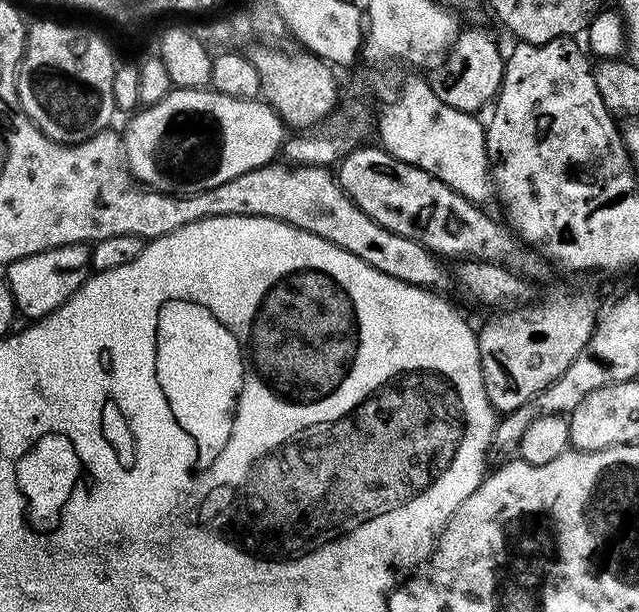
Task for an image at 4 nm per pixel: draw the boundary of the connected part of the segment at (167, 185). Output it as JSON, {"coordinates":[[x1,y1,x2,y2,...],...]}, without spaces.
{"coordinates":[[173,87,162,99,145,107,125,127,123,158,136,182,155,191,186,195,211,189,264,163,276,160,287,138,282,119,260,98,236,99,204,87]]}

